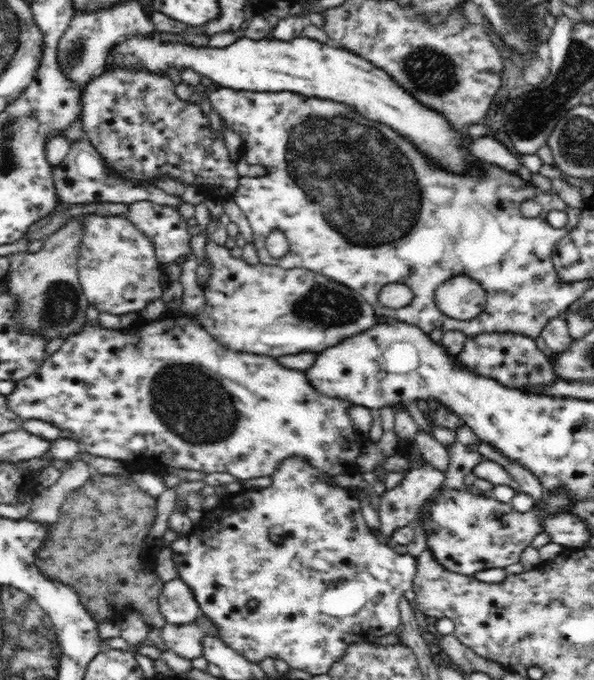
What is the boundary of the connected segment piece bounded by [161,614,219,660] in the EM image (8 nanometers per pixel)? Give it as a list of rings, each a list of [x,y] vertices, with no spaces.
[[[200,615],[192,624],[165,624],[162,627],[162,640],[168,650],[180,656],[180,658],[200,658],[203,651],[203,639],[205,637],[219,637],[219,629],[206,616]]]

